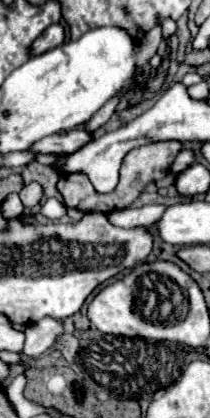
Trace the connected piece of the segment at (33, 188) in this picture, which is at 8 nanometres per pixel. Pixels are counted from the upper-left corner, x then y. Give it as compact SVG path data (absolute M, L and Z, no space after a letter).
M29 183L29 185L25 185L25 187L19 191L19 199L21 199L21 203L23 203L27 209L37 207L41 195L43 195L43 191L41 191L39 183Z

